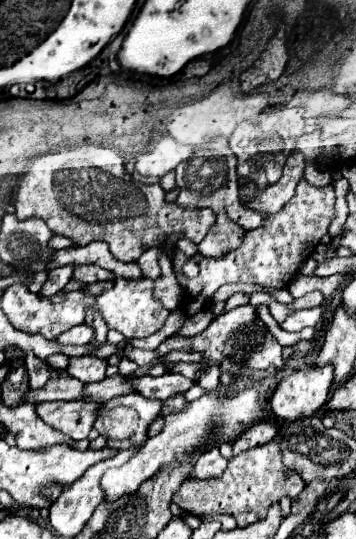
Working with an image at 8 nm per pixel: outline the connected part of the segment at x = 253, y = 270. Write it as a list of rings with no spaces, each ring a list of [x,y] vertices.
[[[302,179],[296,185],[296,193],[294,193],[292,201],[288,201],[282,207],[282,211],[278,211],[276,215],[270,215],[268,219],[264,219],[264,223],[260,227],[248,231],[244,237],[244,243],[238,249],[228,251],[220,259],[202,257],[200,253],[190,257],[192,261],[196,261],[200,265],[200,275],[194,279],[188,279],[182,273],[182,265],[188,261],[188,257],[182,251],[174,249],[172,265],[176,271],[178,283],[192,297],[184,305],[184,313],[196,315],[198,311],[206,309],[206,303],[212,299],[216,289],[224,283],[258,283],[260,287],[272,287],[272,289],[288,287],[288,283],[298,275],[302,261],[314,253],[322,235],[328,231],[330,215],[334,215],[332,189],[334,189],[332,183],[326,187],[314,187],[306,179]]]

